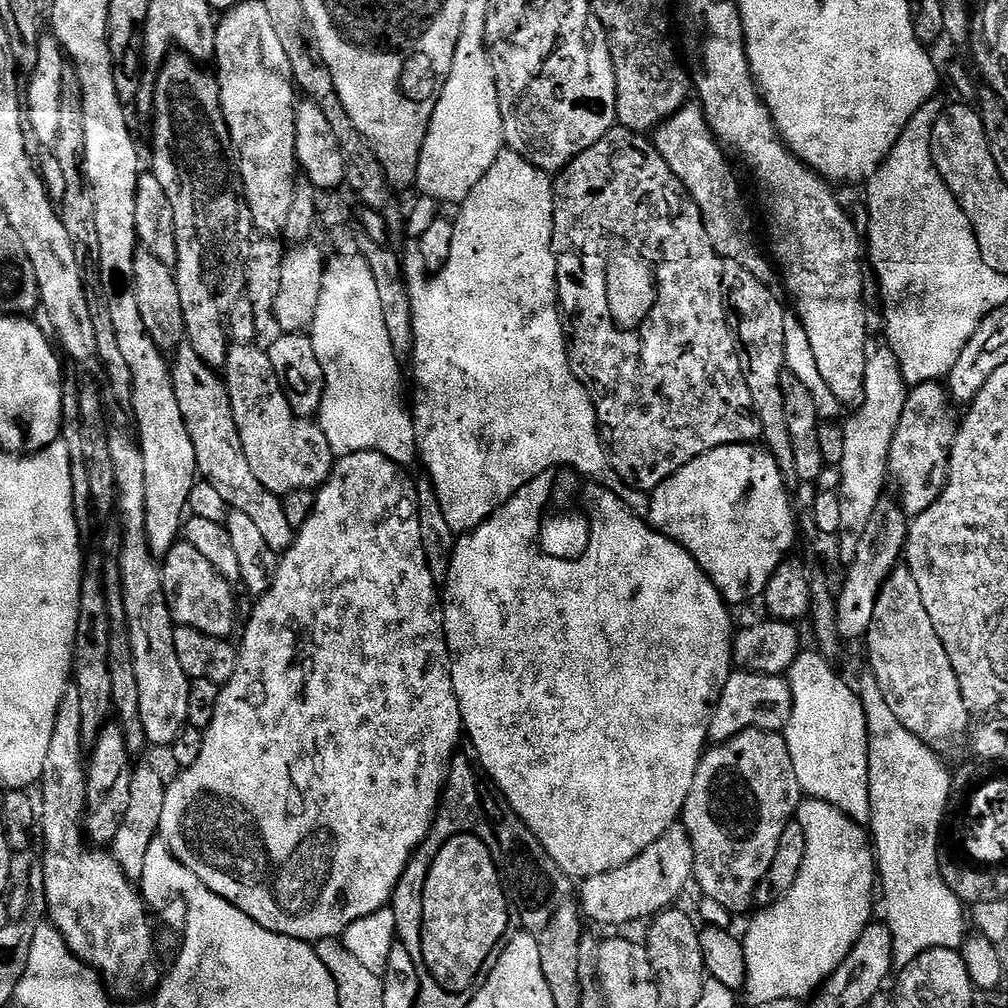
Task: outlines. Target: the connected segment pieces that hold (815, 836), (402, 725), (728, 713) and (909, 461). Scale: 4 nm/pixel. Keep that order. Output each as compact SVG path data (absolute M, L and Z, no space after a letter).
M804 802L804 804L795 809L794 820L795 823L800 825L802 834L804 835L804 841L806 842L806 854L804 855L804 865L802 870L798 874L798 878L794 882L794 886L790 891L783 893L779 897L780 900L773 908L768 908L752 925L748 928L748 933L742 936L742 943L744 946L744 958L746 960L746 970L744 983L742 985L742 991L748 995L748 1000L752 1004L776 1004L779 1000L800 1000L811 997L813 993L817 991L823 985L824 981L829 976L833 976L838 970L838 966L845 958L850 954L850 950L858 942L858 938L864 929L869 927L872 916L872 891L876 888L876 868L872 865L872 856L868 853L866 845L860 841L860 832L853 824L853 821L849 820L842 814L837 814L833 809L829 808L827 804L821 804L819 802Z
M359 452L358 454L341 456L333 463L328 481L316 492L316 505L310 518L295 533L292 545L288 547L287 552L283 553L267 594L255 601L256 609L253 610L252 617L249 618L248 625L244 628L244 641L238 644L234 678L230 678L230 682L220 689L218 710L214 710L214 722L210 722L210 726L203 733L202 754L198 754L198 762L194 762L194 766L183 769L179 773L180 777L173 784L171 781L164 789L164 805L162 806L158 836L178 858L178 862L182 862L182 866L186 866L186 870L194 873L208 889L222 897L226 903L242 910L255 924L262 926L267 932L288 936L291 940L305 942L335 940L343 937L345 930L354 922L374 914L380 908L389 907L392 893L396 891L402 874L408 869L408 863L412 860L412 853L423 844L429 832L432 831L436 812L440 808L440 798L445 784L448 783L449 767L457 755L456 747L459 746L460 740L462 744L460 707L452 685L448 639L444 637L444 614L438 603L438 581L430 574L430 566L426 562L426 550L422 546L422 526L418 522L420 505L416 503L416 490L413 481L408 481L400 472L403 472L401 465L392 463L391 460L387 460L386 457L377 452Z
M736 670L726 682L719 702L712 709L708 738L713 745L719 746L749 730L780 734L788 725L791 713L792 690L787 679L779 676L757 676L747 670Z
M936 382L915 385L905 398L888 458L888 476L900 491L898 504L905 517L921 516L940 497L942 457L951 449L957 434L954 420L952 424L952 416L948 413L948 404L945 389Z

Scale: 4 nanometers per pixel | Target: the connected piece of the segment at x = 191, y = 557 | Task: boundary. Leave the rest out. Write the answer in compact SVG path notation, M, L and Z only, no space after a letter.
M186 542L175 544L163 557L162 564L164 593L173 621L179 627L198 630L204 636L231 637L236 628L236 604L228 589L231 588L229 581L223 580L214 566L210 566L210 562Z

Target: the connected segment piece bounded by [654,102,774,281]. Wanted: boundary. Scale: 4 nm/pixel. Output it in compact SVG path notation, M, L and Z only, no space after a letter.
M696 102L685 103L684 107L679 108L676 113L669 116L663 124L655 129L654 143L658 154L662 154L666 166L670 166L670 170L674 170L674 174L682 182L684 189L692 195L692 200L698 206L704 219L706 234L717 254L724 260L738 262L738 266L750 270L750 274L754 274L754 278L767 281L768 275L774 272L773 265L770 260L770 265L768 265L768 260L764 257L764 252L760 249L755 234L752 233L752 220L748 217L748 204L744 201L743 194L740 193L740 184L736 181L736 176L732 173L727 158L724 157L726 155L725 149L720 141L712 135L712 129L709 128L708 120L704 116L704 109Z

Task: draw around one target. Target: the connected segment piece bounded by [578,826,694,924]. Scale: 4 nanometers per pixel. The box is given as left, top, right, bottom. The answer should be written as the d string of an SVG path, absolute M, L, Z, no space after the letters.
M683 827L666 830L662 838L653 842L638 858L624 868L583 881L578 888L581 913L596 924L632 924L635 920L647 921L657 914L671 909L672 904L690 884L694 873L692 843Z

